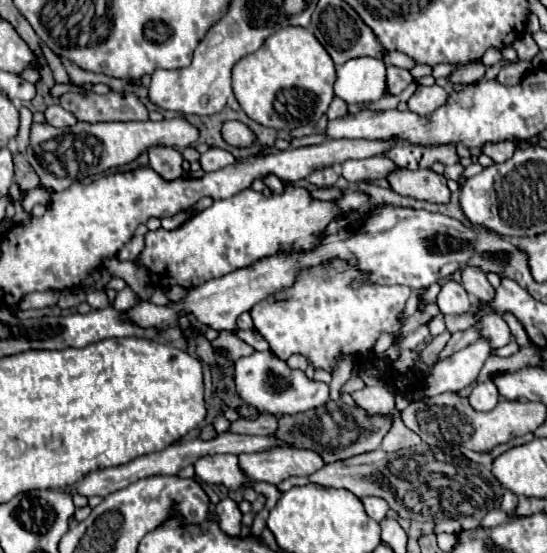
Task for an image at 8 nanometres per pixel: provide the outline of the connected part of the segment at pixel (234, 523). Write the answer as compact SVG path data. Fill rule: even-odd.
M226 497L222 501L216 503L216 513L220 519L220 529L232 537L240 535L240 527L242 527L242 513L238 509L238 505Z

